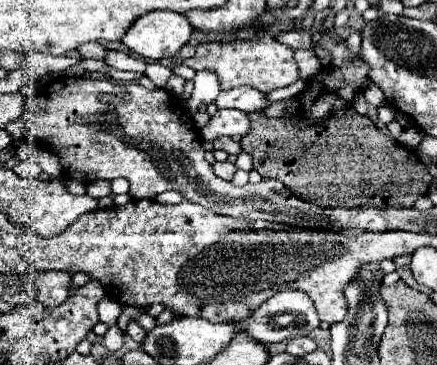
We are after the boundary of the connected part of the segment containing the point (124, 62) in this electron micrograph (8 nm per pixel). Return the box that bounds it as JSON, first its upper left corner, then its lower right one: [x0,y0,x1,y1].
[104,51,146,73]

